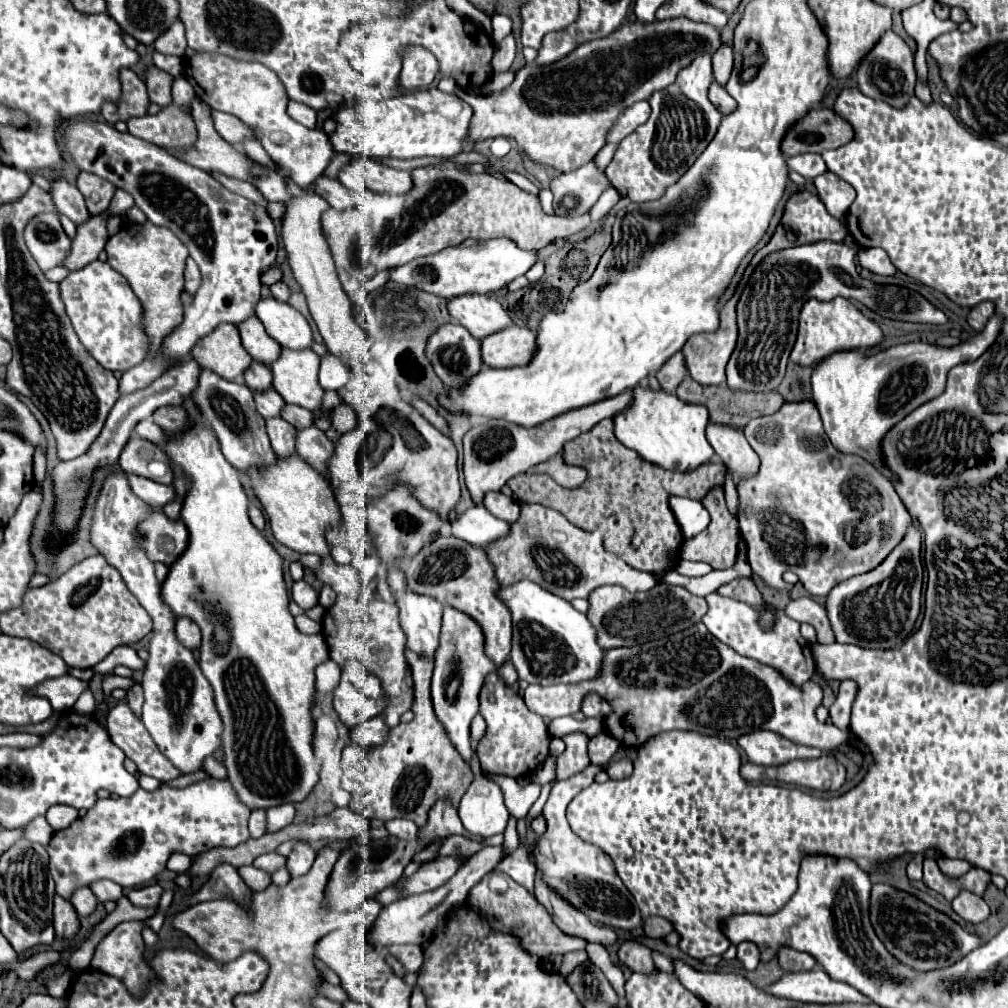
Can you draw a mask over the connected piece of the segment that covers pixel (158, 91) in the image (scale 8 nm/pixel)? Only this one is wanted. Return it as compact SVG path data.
M156 66L148 68L146 74L146 86L150 94L150 102L156 102L158 106L168 106L172 102L172 76L164 70L158 70Z

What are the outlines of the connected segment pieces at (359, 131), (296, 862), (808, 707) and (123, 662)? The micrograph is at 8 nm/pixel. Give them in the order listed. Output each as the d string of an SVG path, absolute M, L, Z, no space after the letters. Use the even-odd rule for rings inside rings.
M418 90L380 102L358 102L356 106L336 112L338 130L332 136L336 152L358 156L390 156L390 158L420 158L420 156L454 156L462 152L462 140L472 120L472 106L456 94L438 90Z
M308 842L296 844L294 850L292 850L292 854L288 856L288 862L286 862L286 868L288 868L290 876L292 876L292 878L304 876L304 874L310 870L314 858L316 858L316 852L310 848Z
M702 622L690 626L684 632L654 642L646 642L632 648L608 650L604 654L604 678L596 678L596 682L578 682L578 684L560 684L560 686L532 684L524 690L524 702L528 710L534 714L546 718L558 718L580 712L588 692L596 692L598 696L610 702L614 712L606 716L604 728L624 746L638 748L650 736L666 730L696 730L700 734L710 734L718 738L740 738L756 730L770 730L796 744L814 746L820 750L838 748L840 744L849 740L848 731L842 731L831 723L828 725L816 720L814 710L822 704L824 696L820 684L816 684L814 680L808 680L804 684L792 684L782 676L780 670L734 652L730 646L712 636Z
M118 646L102 662L98 662L92 668L92 672L100 674L100 676L106 676L106 674L112 674L116 666L126 666L126 668L140 670L140 672L146 670L146 662L138 656L138 652L132 646Z

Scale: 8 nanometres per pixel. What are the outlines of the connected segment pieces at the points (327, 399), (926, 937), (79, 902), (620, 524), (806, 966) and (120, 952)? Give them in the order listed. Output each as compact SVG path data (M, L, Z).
M326 391L323 398L322 406L314 412L314 418L321 416L326 410L332 410L341 404L340 396L337 391Z
M874 884L870 894L870 922L886 946L886 950L904 966L910 966L918 972L930 972L936 968L948 968L968 956L972 950L982 946L982 940L976 932L964 930L958 922L952 922L944 912L928 906L920 898L896 890L888 884Z
M84 888L84 890L76 890L76 894L72 896L72 906L76 908L78 916L84 918L84 916L90 916L94 910L96 910L96 896L92 894L90 888Z
M612 418L598 422L590 432L566 442L564 460L566 464L584 466L588 470L588 480L582 488L566 490L546 474L518 474L508 480L508 486L522 502L554 508L584 530L600 530L604 534L606 550L650 574L666 572L680 560L684 536L670 508L670 498L684 496L702 502L710 490L722 488L726 480L726 466L718 458L692 474L676 474L644 462L634 450L628 450L618 442Z
M780 946L778 948L778 960L780 960L780 966L784 970L792 970L792 972L798 972L798 970L810 970L816 960L806 954L806 952L798 952L790 946Z
M134 920L134 922L122 922L118 924L98 946L92 958L92 966L108 976L118 978L132 996L140 998L144 996L144 992L150 988L150 984L154 982L154 978L158 978L152 970L152 966L144 960L144 942L142 942L142 928L144 922Z

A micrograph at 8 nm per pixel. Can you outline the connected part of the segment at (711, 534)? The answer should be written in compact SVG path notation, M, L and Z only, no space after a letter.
M722 492L708 494L704 506L710 512L712 522L708 524L706 532L700 532L690 540L700 540L700 560L716 568L728 568L734 564L738 552L740 542L738 522L726 510Z

